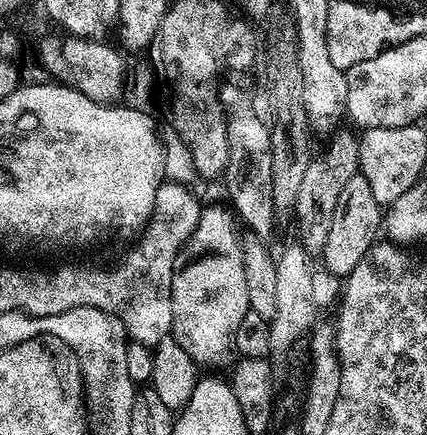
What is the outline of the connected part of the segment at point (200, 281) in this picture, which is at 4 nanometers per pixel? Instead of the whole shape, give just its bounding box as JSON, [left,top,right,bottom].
[169,204,251,371]

